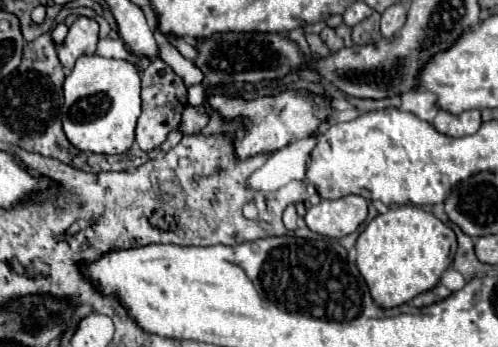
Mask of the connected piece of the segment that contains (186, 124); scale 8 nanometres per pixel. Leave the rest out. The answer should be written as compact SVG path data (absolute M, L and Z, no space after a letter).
M201 105L201 107L185 107L183 111L183 119L179 123L179 131L183 135L187 133L199 133L205 125L207 125L207 109Z

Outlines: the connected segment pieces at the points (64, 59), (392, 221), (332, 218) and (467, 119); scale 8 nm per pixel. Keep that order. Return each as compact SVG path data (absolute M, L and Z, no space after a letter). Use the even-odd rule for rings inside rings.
M77 17L73 25L69 27L69 33L65 41L57 47L57 55L63 67L73 67L77 57L81 55L93 55L97 47L97 35L99 25L95 19L89 17Z
M403 205L403 207L391 207L387 213L377 215L359 235L355 247L357 247L357 267L369 287L373 301L377 305L383 305L383 309L391 309L409 303L419 293L425 293L427 289L433 289L439 283L443 271L453 263L457 237L451 227L441 223L429 211L413 205Z
M347 195L335 201L323 199L305 213L305 223L311 231L325 237L345 237L367 219L367 199Z
M469 109L463 111L461 115L451 115L447 111L439 111L433 125L439 133L449 135L449 137L465 137L473 135L481 127L481 111L479 109Z

